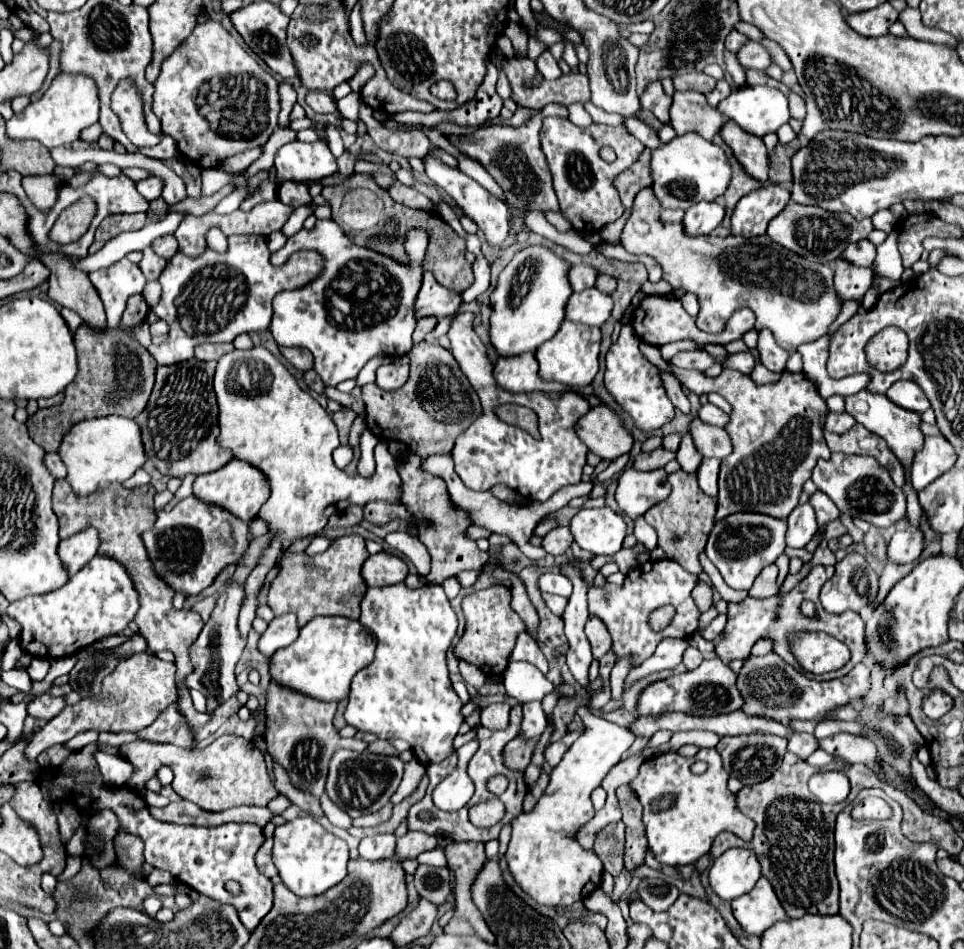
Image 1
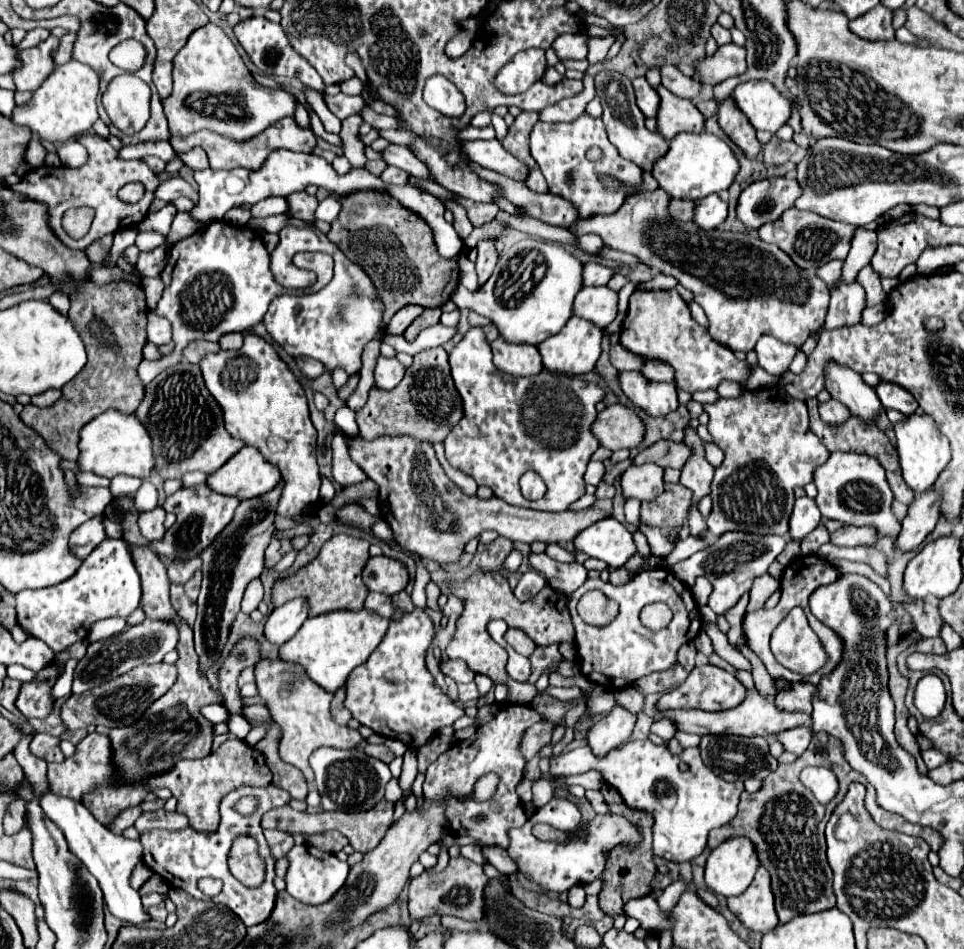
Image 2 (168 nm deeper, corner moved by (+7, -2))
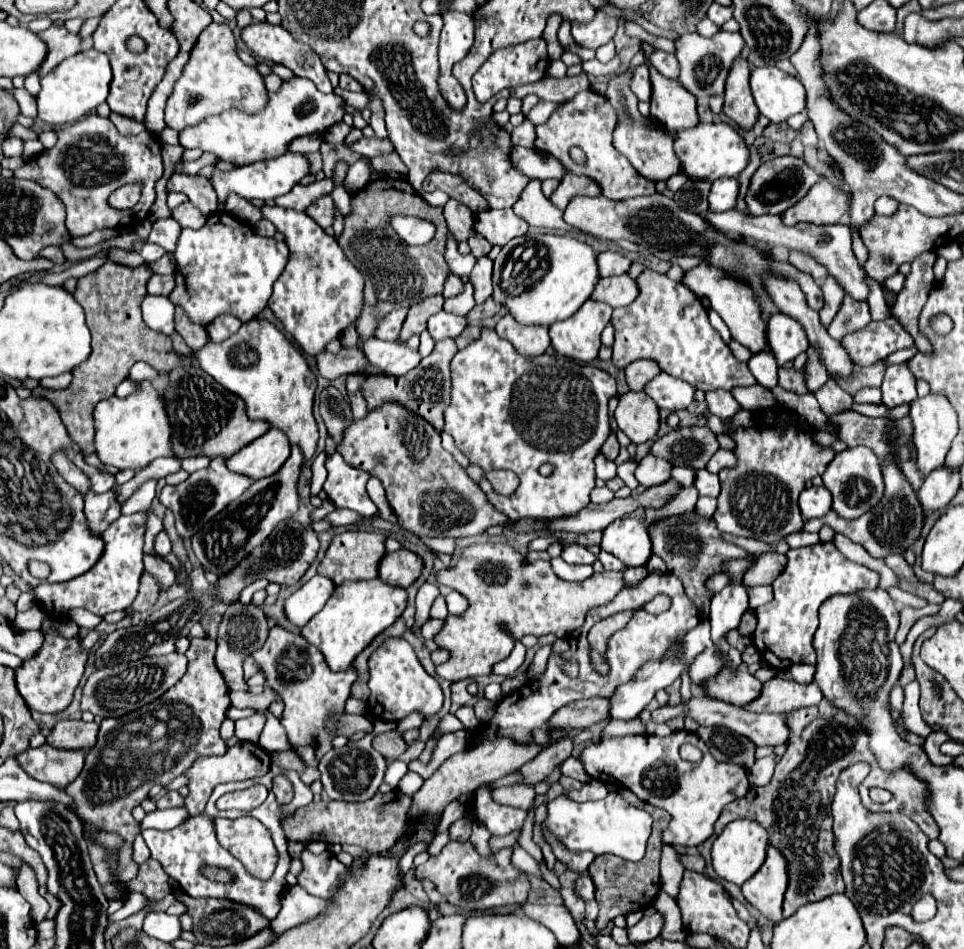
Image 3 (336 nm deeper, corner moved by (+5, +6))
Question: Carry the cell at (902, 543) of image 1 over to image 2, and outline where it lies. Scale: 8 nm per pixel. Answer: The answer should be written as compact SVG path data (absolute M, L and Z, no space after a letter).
M935 489L923 491L915 497L915 501L909 505L905 521L901 523L901 533L895 545L899 551L917 549L923 539L935 529L941 517L941 499L943 495Z

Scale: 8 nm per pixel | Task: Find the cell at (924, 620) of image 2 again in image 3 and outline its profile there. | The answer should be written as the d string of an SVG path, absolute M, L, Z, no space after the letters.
M891 553L891 555L883 557L883 563L895 571L895 575L897 575L897 579L899 579L899 587L901 587L903 591L913 593L913 595L917 595L917 597L923 597L923 599L927 599L929 603L937 603L937 605L941 605L941 603L945 601L945 599L933 589L933 585L921 583L921 581L913 575L913 571L911 571L909 563L903 559L903 555Z

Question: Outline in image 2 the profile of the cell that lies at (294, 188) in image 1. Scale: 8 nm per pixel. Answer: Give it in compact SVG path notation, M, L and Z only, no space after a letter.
M299 191L299 193L293 193L287 197L289 201L289 215L301 219L301 221L307 221L307 223L315 223L315 209L319 205L317 197L315 195L307 195L305 191Z

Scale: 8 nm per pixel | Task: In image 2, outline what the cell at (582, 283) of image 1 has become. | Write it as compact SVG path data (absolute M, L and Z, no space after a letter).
M585 263L583 269L583 283L585 285L607 285L609 279L613 277L613 269L599 265L599 263Z

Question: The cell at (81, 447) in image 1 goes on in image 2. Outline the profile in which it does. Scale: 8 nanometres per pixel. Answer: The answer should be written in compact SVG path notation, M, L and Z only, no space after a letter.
M107 409L105 413L97 415L93 421L81 429L81 441L79 441L79 467L83 471L91 471L101 477L113 479L115 475L131 475L139 479L147 479L155 459L153 459L153 441L147 433L147 429L141 425L141 421L135 415L125 415L115 409Z

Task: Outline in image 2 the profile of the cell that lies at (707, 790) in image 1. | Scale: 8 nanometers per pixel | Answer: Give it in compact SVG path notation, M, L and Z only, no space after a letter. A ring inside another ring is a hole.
M649 739L627 741L603 757L593 755L591 747L577 747L551 757L551 775L577 775L587 771L599 771L603 779L621 793L631 809L647 811L655 817L653 853L677 863L691 861L701 855L707 847L709 831L735 817L739 795L745 791L741 781L729 783L709 771L703 765L697 747L683 749L679 755L673 755L665 745L653 745ZM681 761L687 761L687 771L679 769Z

